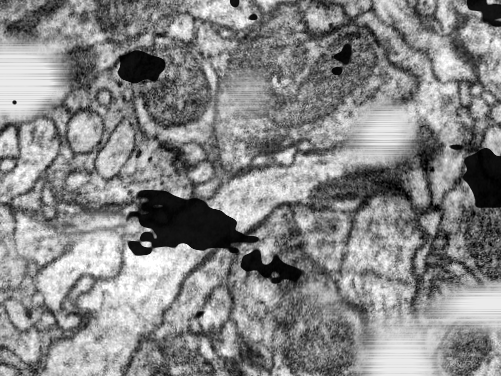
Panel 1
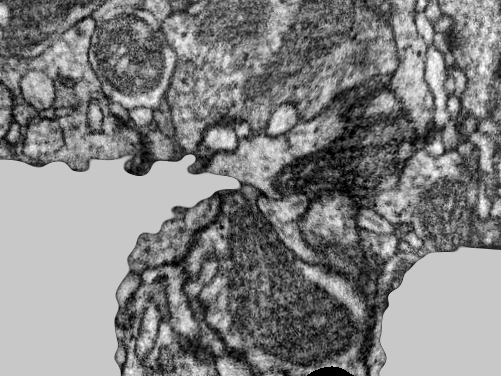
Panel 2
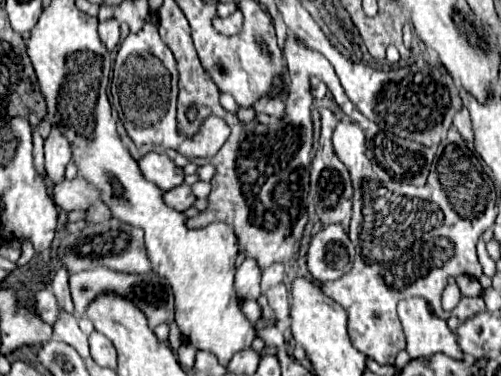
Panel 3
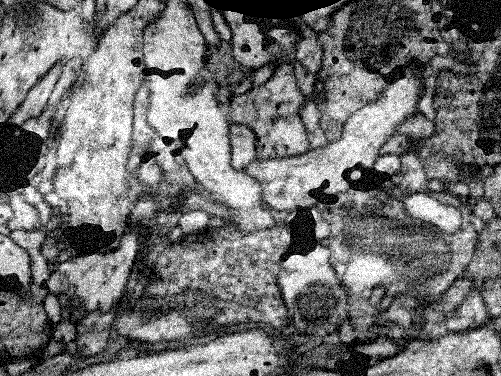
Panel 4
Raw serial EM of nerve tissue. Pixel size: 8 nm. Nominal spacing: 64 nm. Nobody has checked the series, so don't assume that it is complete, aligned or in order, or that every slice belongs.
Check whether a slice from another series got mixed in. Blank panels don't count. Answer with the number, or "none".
3

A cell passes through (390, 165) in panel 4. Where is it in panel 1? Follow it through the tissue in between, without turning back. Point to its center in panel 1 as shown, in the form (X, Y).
(99, 254)

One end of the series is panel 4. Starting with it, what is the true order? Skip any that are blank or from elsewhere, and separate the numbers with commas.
4, 1, 2

